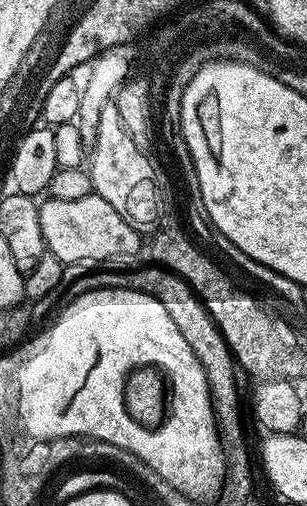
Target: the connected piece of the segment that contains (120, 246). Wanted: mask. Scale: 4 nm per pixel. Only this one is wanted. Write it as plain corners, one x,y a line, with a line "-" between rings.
96,193
82,199
54,199
49,196
39,202
42,239
47,252
51,253
64,267
79,261
108,261
125,253
132,257
140,249
141,230
135,229
106,199

